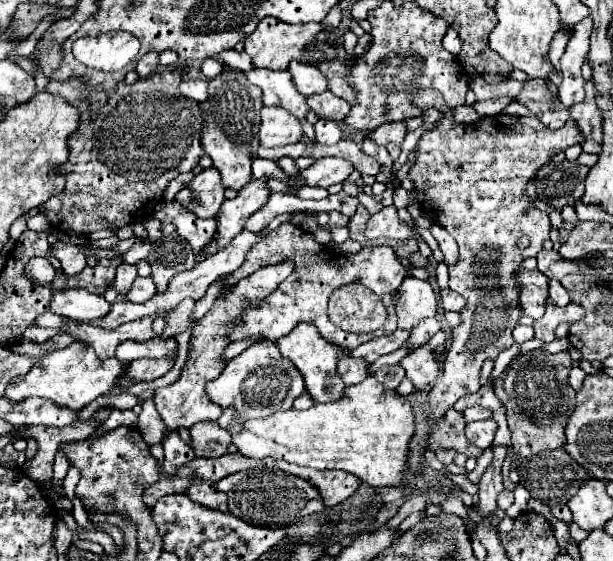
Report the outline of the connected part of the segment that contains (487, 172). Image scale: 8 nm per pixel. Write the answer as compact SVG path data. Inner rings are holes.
M447 110L439 122L437 130L421 136L409 178L415 184L423 216L429 220L433 216L459 244L459 258L449 266L449 288L459 292L467 304L459 312L461 324L453 328L443 376L429 392L429 424L439 420L461 396L477 392L481 388L481 364L495 360L499 352L515 344L511 332L523 316L519 306L521 284L515 280L515 272L521 268L523 258L543 250L543 240L549 238L551 228L547 212L535 210L525 194L525 182L559 150L585 142L573 118L563 128L549 130L537 118L505 114L485 116L473 124L459 124L453 120L451 110ZM521 236L529 236L531 240L527 250L519 250L515 244Z

